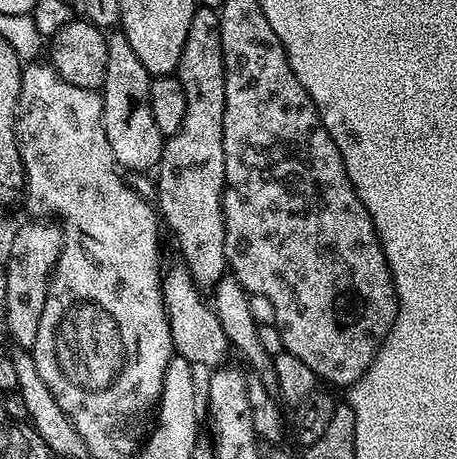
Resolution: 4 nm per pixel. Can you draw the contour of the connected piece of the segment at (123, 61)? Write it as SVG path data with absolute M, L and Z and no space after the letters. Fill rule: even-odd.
M114 30L106 42L106 77L102 80L102 117L108 134L108 146L112 146L115 161L123 169L153 169L162 159L164 137L156 118L152 118L150 101L150 71L140 62L136 50L128 42L126 33Z

